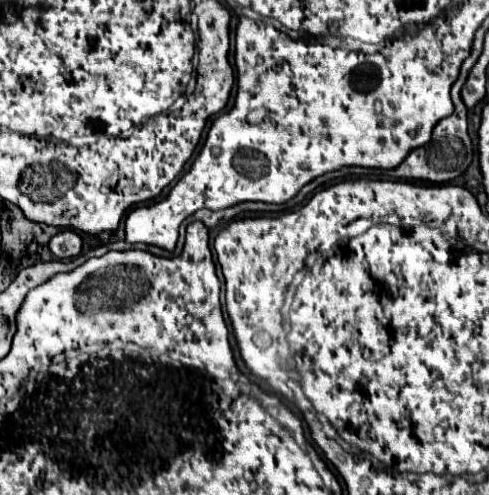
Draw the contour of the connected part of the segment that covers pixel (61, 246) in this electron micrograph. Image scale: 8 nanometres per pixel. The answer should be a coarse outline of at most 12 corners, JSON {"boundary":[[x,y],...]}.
{"boundary":[[62,229],[48,247],[58,259],[80,253],[82,237],[74,229]]}

